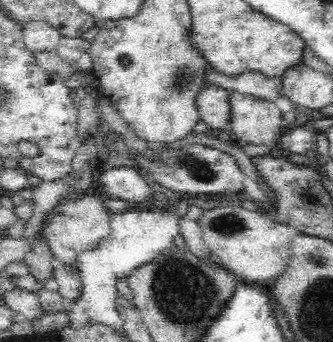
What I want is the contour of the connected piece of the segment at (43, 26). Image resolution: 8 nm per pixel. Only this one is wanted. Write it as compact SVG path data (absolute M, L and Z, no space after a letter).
M28 21L21 30L26 49L32 53L54 52L63 38L59 30L46 21Z

